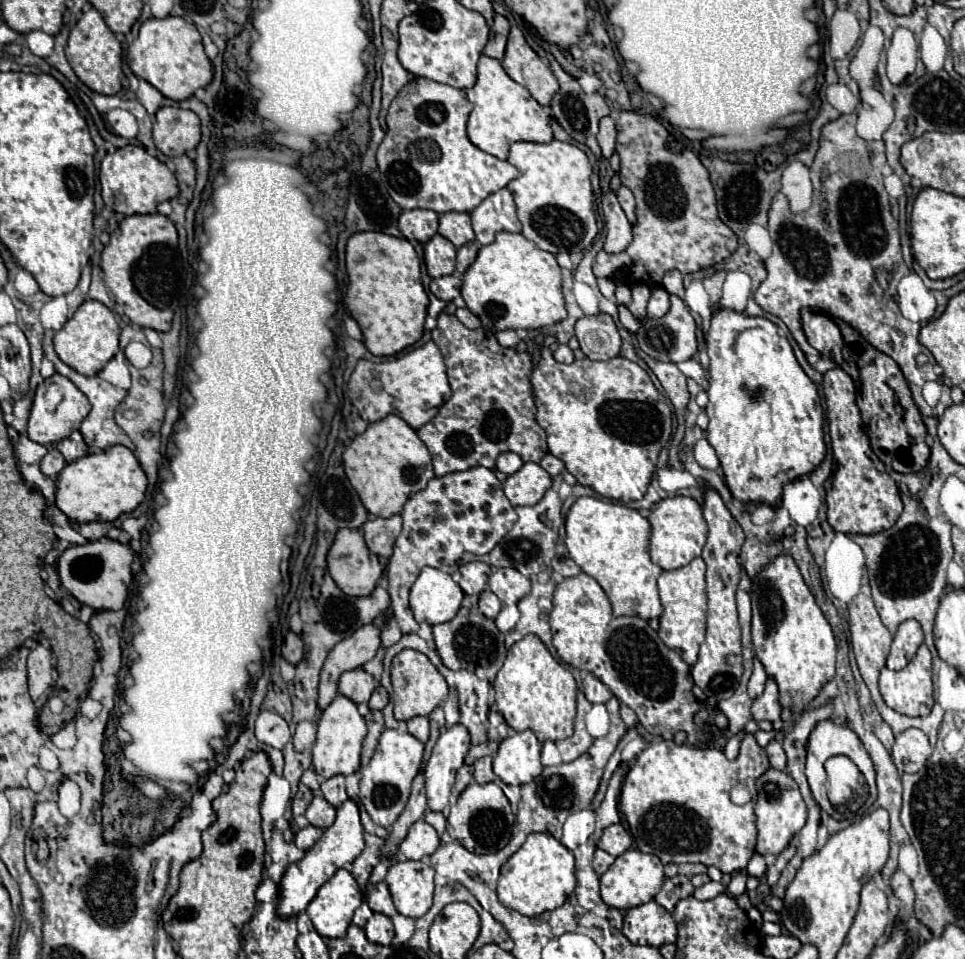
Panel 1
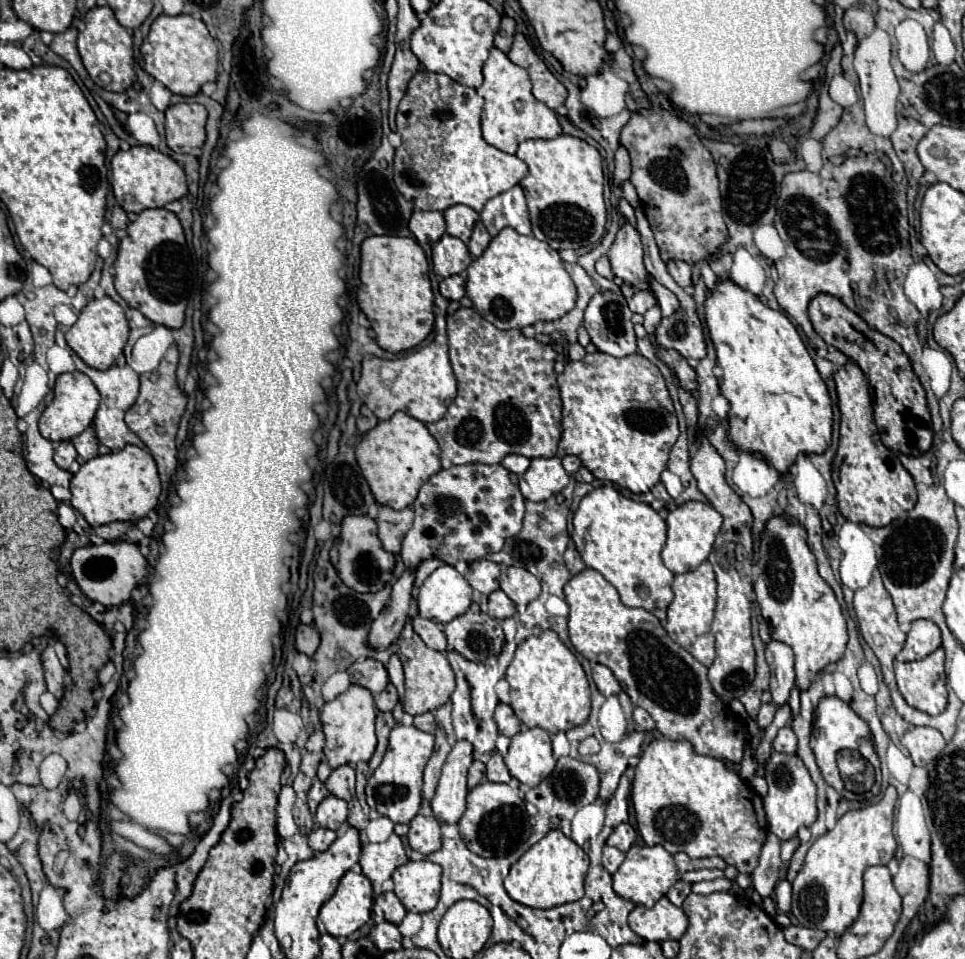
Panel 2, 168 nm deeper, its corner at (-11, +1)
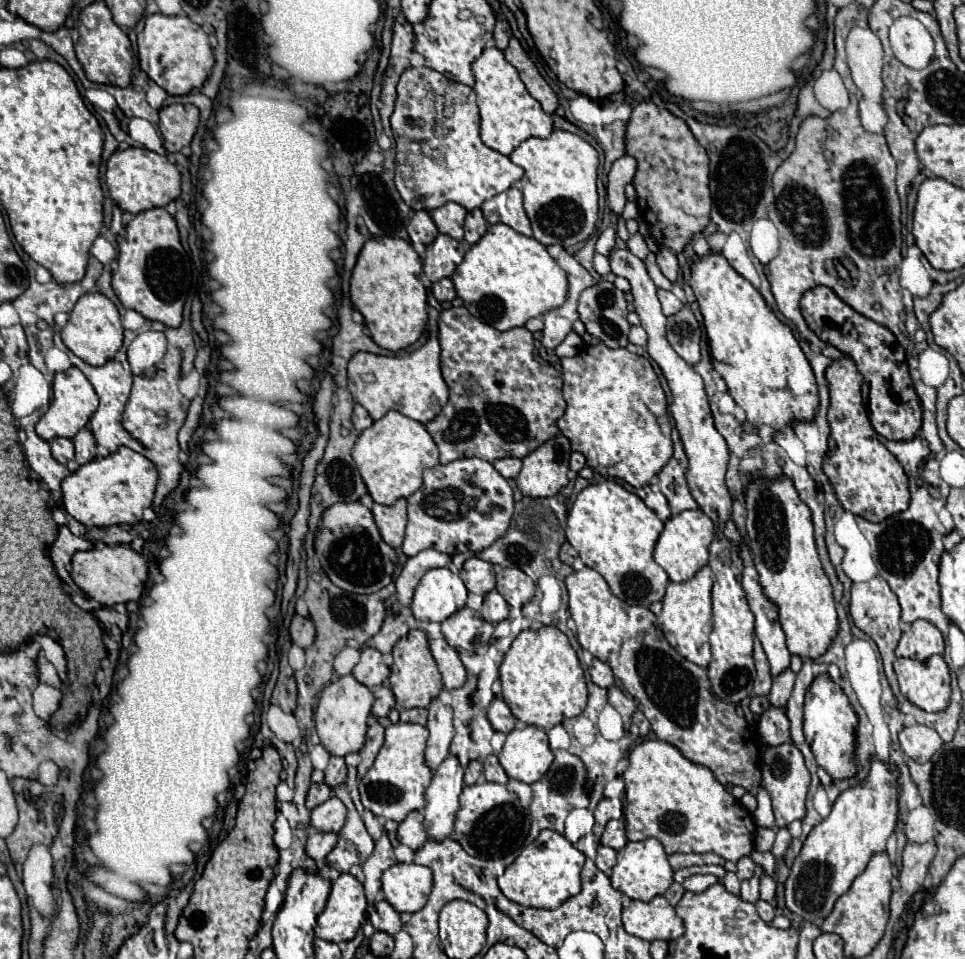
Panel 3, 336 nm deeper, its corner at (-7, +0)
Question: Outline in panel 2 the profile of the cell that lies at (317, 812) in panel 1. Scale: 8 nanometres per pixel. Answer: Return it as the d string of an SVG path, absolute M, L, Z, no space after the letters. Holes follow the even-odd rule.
M328 795L316 811L316 823L320 827L338 831L348 819L348 803L344 799L338 799L334 795Z

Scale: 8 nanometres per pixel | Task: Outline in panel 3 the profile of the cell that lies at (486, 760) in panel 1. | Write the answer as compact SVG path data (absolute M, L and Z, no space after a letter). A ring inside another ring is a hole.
M488 756L484 760L484 778L488 782L498 782L498 784L508 784L508 776L504 772L504 768L500 766L496 756Z

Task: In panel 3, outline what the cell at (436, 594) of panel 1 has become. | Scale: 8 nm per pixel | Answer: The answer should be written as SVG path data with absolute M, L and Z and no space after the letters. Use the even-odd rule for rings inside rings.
M450 568L428 570L416 586L410 610L416 620L442 622L466 604L466 586Z

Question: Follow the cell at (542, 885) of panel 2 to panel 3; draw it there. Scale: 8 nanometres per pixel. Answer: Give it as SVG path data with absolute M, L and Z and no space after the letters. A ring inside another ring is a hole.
M542 830L540 836L526 846L498 878L498 886L502 894L516 904L532 908L558 908L562 902L580 892L582 866L584 854L580 850L576 850L562 834L554 830Z

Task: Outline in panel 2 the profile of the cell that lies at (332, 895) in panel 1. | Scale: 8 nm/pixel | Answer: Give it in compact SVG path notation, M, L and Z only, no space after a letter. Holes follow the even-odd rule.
M348 871L336 893L322 905L320 919L332 937L348 937L370 919L372 885L354 871Z

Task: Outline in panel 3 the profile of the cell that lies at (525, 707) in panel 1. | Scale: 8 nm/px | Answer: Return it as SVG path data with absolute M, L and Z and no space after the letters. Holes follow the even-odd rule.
M542 626L540 630L524 630L516 636L510 650L500 664L502 696L512 714L532 726L550 730L566 718L580 716L586 708L588 690L584 670L566 634L556 626Z

